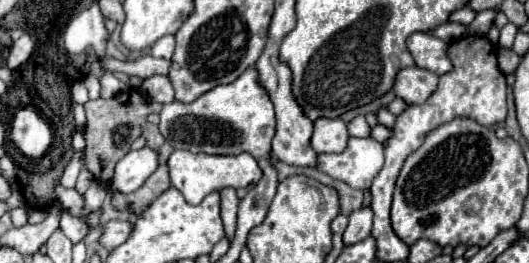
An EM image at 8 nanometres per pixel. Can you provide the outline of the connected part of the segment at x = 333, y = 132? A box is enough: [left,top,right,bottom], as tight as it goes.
[310,117,348,153]

